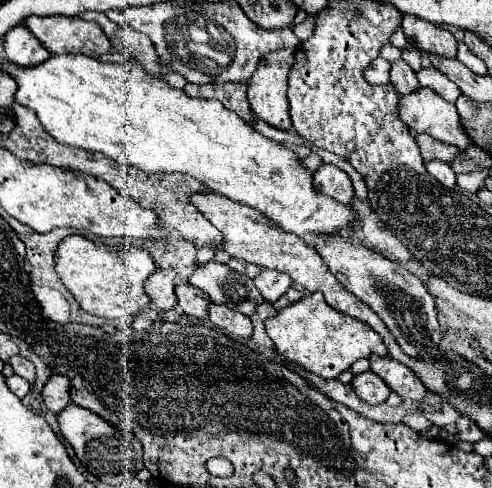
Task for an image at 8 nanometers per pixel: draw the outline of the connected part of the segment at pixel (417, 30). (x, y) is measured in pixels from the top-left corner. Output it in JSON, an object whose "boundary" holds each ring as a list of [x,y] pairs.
{"boundary":[[[404,16],[402,26],[404,26],[408,42],[414,44],[416,48],[438,54],[438,56],[456,58],[458,42],[448,30],[438,28],[432,22],[424,22],[424,20],[416,18],[416,16]]]}

